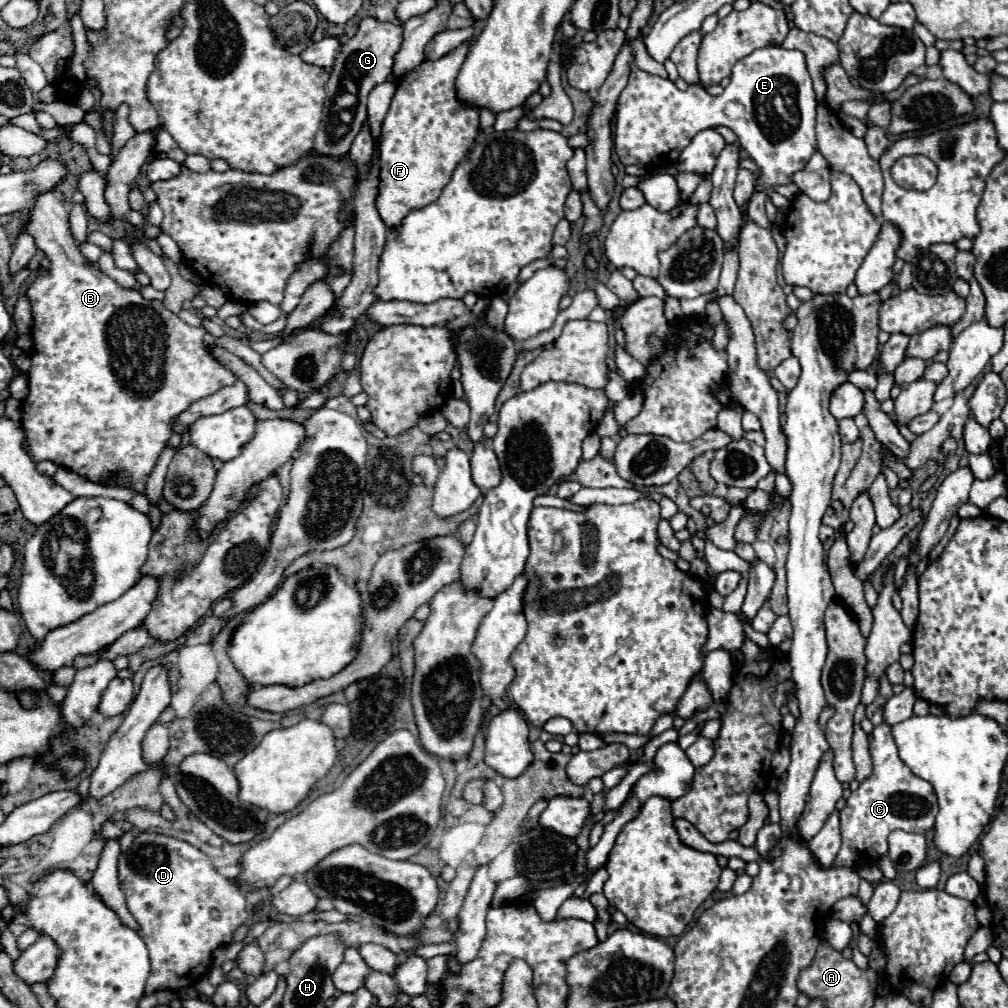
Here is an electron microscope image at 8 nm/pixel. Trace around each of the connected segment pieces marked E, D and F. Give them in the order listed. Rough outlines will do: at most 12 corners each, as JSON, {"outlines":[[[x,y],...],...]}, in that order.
{"outlines":[[[803,53],[739,59],[731,97],[633,69],[615,109],[623,165],[677,165],[725,125],[757,189],[815,153]],[[139,833],[119,883],[145,993],[191,987],[247,921],[197,847]],[[463,43],[397,83],[379,137],[387,229],[433,203],[475,143]]]}

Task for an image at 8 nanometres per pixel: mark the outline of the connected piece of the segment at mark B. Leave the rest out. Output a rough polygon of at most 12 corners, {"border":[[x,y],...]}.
{"border":[[27,231],[27,451],[145,493],[169,421],[237,381],[161,301]]}

